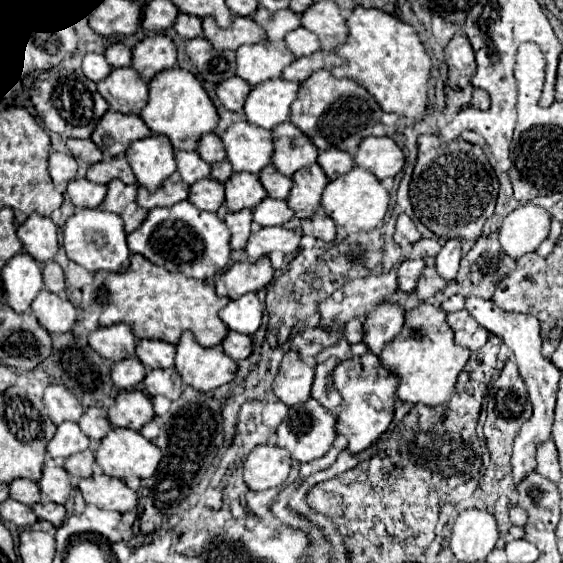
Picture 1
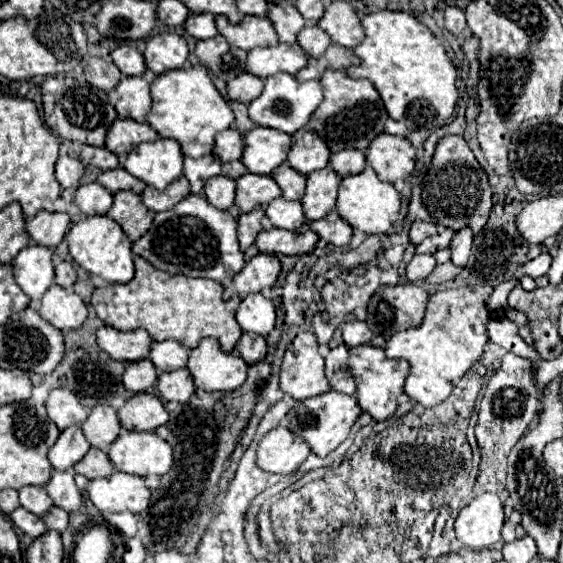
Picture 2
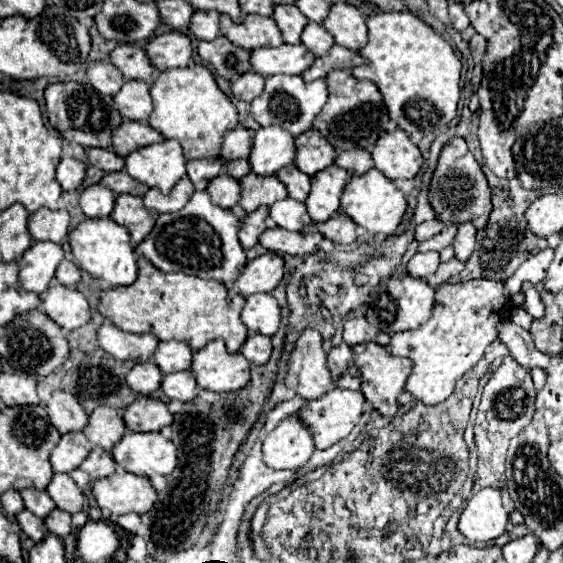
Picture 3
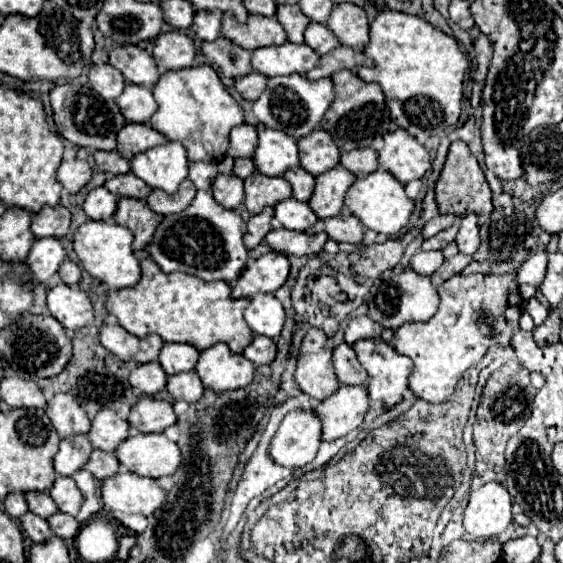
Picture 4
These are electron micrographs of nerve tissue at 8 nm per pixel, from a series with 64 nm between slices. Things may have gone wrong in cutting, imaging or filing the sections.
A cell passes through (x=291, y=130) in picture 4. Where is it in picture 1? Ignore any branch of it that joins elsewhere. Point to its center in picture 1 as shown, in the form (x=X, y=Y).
(x=268, y=106)

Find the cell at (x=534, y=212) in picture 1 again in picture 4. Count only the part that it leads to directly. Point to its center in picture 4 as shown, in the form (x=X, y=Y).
(x=558, y=212)

